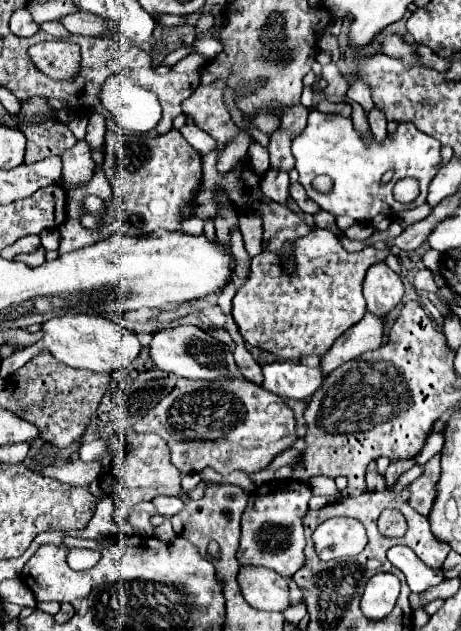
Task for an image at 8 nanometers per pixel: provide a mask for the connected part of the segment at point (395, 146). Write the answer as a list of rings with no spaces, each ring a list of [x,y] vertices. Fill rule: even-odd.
[[[315,108],[309,112],[305,130],[293,138],[291,148],[297,160],[295,168],[299,172],[299,182],[305,186],[309,198],[313,198],[325,212],[333,216],[351,216],[355,220],[371,220],[375,214],[397,218],[399,212],[425,204],[429,180],[433,180],[441,160],[441,144],[417,130],[413,124],[399,124],[393,138],[387,138],[381,146],[373,144],[367,148],[361,142],[361,136],[355,132],[351,118],[343,118],[339,114],[323,114]],[[387,170],[393,170],[393,180],[383,184],[381,176]],[[319,174],[327,174],[333,180],[333,188],[329,192],[319,192],[313,188],[313,178]],[[407,176],[417,178],[419,182],[419,196],[411,204],[397,202],[393,196],[395,182]]]

